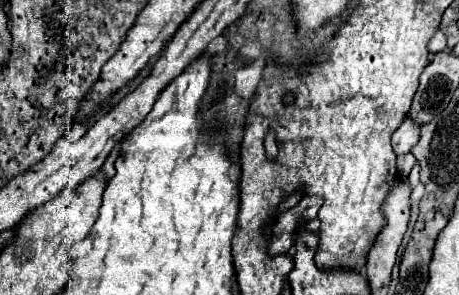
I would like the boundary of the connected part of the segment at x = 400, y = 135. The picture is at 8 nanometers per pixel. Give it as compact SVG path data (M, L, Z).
M405 119L403 125L393 133L391 145L397 155L403 155L403 153L409 153L417 141L419 141L419 127L415 127L413 121Z

